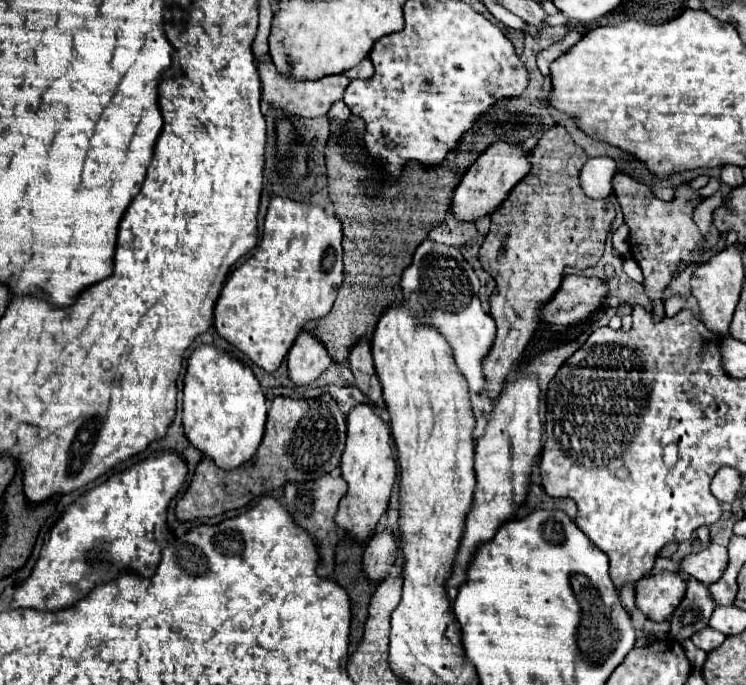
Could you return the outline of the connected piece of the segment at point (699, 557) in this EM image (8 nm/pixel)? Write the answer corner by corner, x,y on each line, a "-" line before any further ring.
710,544
706,550
686,556
680,564
682,572
694,576
706,586
714,584
720,578
720,574
724,574
726,566
728,566
728,548
720,544

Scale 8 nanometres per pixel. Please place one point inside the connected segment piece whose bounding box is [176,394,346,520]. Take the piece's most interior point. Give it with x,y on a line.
304,438

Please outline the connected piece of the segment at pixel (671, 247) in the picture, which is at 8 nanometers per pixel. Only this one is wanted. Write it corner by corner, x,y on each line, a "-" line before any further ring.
617,172
612,180
614,194
620,202
620,208
624,212
624,222
630,228
630,252
632,258
638,262
638,266
644,272
644,286
648,290
648,296
654,300
654,314
656,318
664,316
664,306
662,306
662,290
668,286
668,282
676,276
678,268
690,268
696,266
704,260
706,254
710,254
720,240
718,228
712,224
708,236
702,236
692,214
694,208
702,202
702,196
698,190
694,190
688,182
682,182
676,188
676,196
672,202
662,202
660,198
652,196
648,186
640,184
631,177

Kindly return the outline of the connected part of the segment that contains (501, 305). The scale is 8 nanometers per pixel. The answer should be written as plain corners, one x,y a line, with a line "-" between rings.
550,128
530,150
530,174
492,212
490,232
480,248
482,268
496,280
496,290
490,296
490,316
498,332
484,360
490,398
500,394
508,372
522,356
540,322
540,310
560,288
564,268
574,266
584,270
594,266
604,252
604,240
614,220
614,206
610,200
592,200
582,194
578,172
586,160
586,152
572,142
566,128

